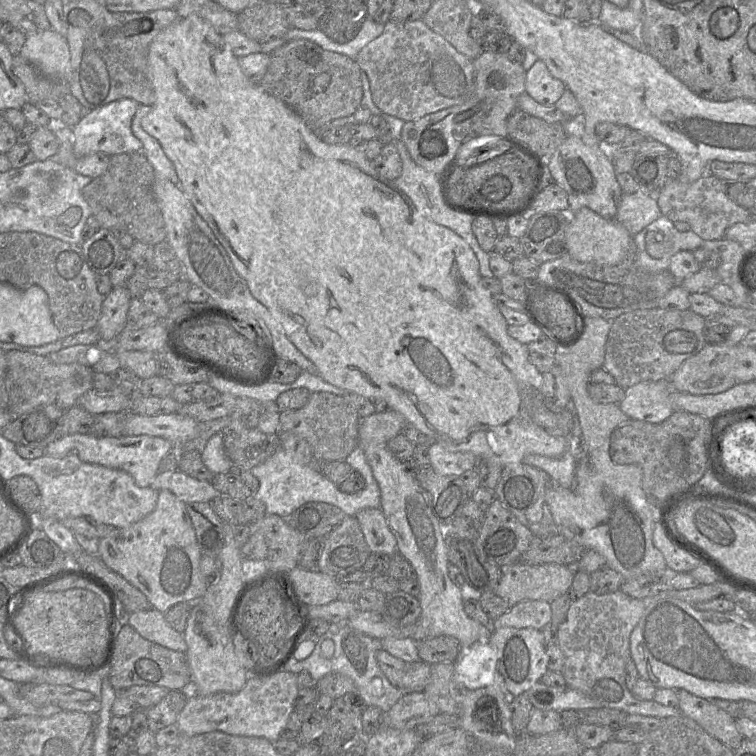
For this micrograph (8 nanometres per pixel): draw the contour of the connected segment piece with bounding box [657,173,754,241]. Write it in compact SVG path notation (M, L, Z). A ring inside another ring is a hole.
M705 173L692 183L670 180L660 190L657 199L662 216L671 222L686 222L690 231L704 241L722 239L728 228L736 223L746 222L754 216L746 209L734 203L727 195L727 183L715 176Z

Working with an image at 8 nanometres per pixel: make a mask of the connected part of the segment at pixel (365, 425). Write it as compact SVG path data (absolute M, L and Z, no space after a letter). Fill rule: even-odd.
M393 409L359 419L358 447L365 450L370 444L387 443L407 425L406 418Z

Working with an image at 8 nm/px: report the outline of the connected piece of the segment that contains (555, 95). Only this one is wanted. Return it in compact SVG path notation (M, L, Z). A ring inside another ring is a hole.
M540 59L526 71L526 93L544 106L555 105L566 89L565 84L553 77Z

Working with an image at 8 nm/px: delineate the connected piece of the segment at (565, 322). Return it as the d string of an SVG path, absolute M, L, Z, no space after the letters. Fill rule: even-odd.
M537 294L533 300L533 310L535 316L563 343L572 343L579 336L578 316L560 294Z

